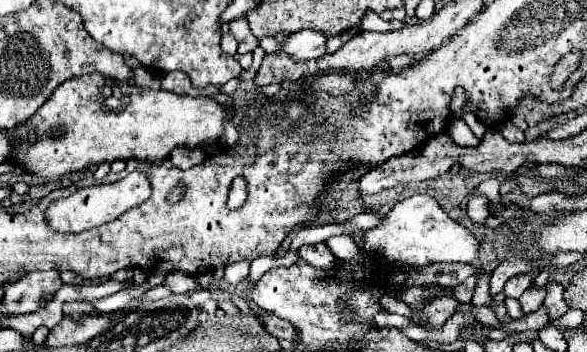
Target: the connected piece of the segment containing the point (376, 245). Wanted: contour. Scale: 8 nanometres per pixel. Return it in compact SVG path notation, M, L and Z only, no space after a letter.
M412 195L400 203L396 203L388 215L380 221L378 227L366 229L362 235L364 249L368 253L378 253L386 263L394 267L402 265L428 265L428 263L440 263L440 261L458 261L458 263L470 263L478 255L478 239L472 237L472 233L462 227L460 223L452 221L432 199L430 195Z

